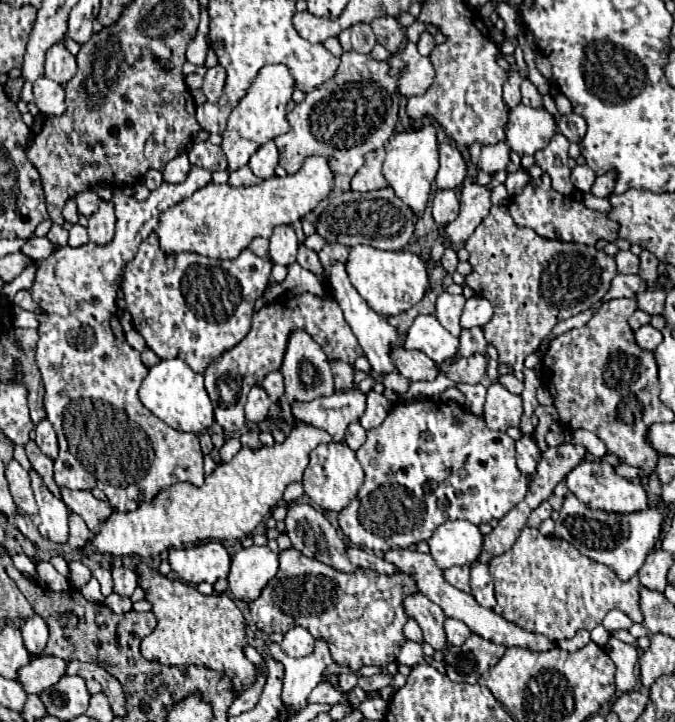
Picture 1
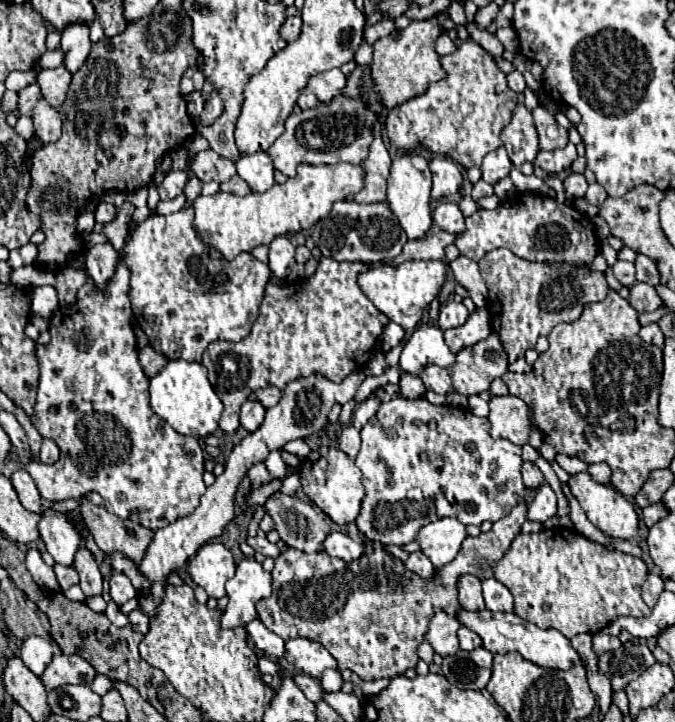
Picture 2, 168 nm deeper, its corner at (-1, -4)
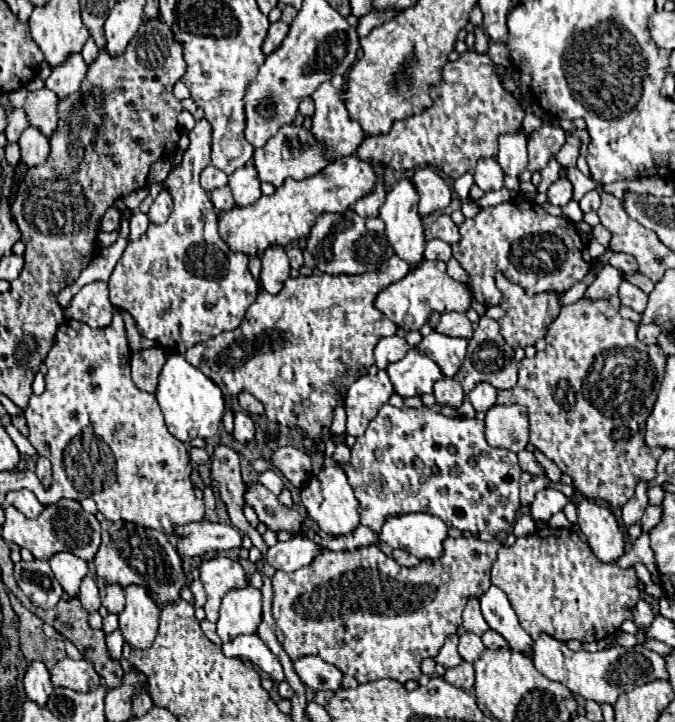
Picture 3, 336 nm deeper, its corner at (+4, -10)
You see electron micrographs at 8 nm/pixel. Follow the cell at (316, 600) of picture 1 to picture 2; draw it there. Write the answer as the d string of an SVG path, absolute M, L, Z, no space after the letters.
M526 503L516 505L506 517L496 521L488 533L480 533L478 537L466 537L458 557L452 563L444 565L442 569L436 569L436 575L432 579L424 579L408 571L400 559L388 553L386 553L386 567L384 567L384 549L372 549L356 561L342 561L322 551L308 555L288 547L286 551L280 553L272 571L272 587L274 587L272 597L258 603L260 621L270 631L280 635L284 641L306 637L322 643L338 661L340 671L350 669L356 675L360 675L364 681L376 681L384 677L392 679L396 675L402 675L406 669L416 667L416 663L420 661L416 649L424 641L428 623L434 613L444 611L452 617L458 615L460 611L458 587L456 587L458 579L466 573L476 575L480 579L494 577L494 565L504 557L510 543L520 533L520 527L524 521L526 521Z

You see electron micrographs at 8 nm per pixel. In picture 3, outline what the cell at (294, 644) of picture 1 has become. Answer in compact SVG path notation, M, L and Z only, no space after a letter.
M305 655L305 657L297 659L297 661L293 661L293 669L297 671L299 679L307 687L311 687L315 691L319 691L319 689L339 691L341 689L343 673L337 667L325 663L317 655Z

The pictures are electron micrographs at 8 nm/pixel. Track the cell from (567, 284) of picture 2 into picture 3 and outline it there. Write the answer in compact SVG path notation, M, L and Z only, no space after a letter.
M497 271L495 275L495 283L497 283L497 289L501 291L503 295L503 301L501 301L501 309L505 311L505 315L499 319L499 327L501 327L501 337L515 349L515 347L529 347L529 345L535 345L535 341L539 341L549 325L557 319L559 311L563 309L561 301L559 301L559 293L555 291L543 291L541 295L529 295L521 285L513 283L507 275L501 275L501 271Z

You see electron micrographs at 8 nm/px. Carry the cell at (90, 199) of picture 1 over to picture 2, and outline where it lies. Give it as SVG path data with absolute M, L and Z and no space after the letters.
M100 203L96 209L96 221L102 225L108 225L116 215L116 207L112 203Z

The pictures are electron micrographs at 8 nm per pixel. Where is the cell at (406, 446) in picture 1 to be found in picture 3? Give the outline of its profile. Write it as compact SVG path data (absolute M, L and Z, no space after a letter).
M385 403L377 417L369 423L367 431L363 435L357 437L355 445L351 447L351 461L349 465L345 467L345 473L347 473L347 479L355 491L355 497L359 501L359 511L361 511L361 525L369 527L371 531L381 531L381 523L385 523L385 515L407 515L407 513L431 513L439 519L443 519L449 527L455 527L455 529L461 529L461 531L471 531L473 535L481 533L481 531L487 531L491 535L497 535L501 531L509 533L513 529L513 523L517 519L517 509L521 507L519 503L519 477L521 477L521 467L517 463L517 455L509 449L497 449L497 447L491 447L487 441L485 441L485 435L483 435L483 429L485 429L485 423L479 421L479 419L467 419L467 417L445 417L443 413L435 413L431 411L429 407L421 407L421 409L397 409L389 403Z

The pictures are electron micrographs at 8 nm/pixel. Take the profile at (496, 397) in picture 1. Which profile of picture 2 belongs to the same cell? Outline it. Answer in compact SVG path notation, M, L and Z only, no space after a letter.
M514 395L492 397L488 419L492 423L490 435L494 439L502 437L512 441L518 447L528 443L528 435L530 435L528 405L520 397Z

